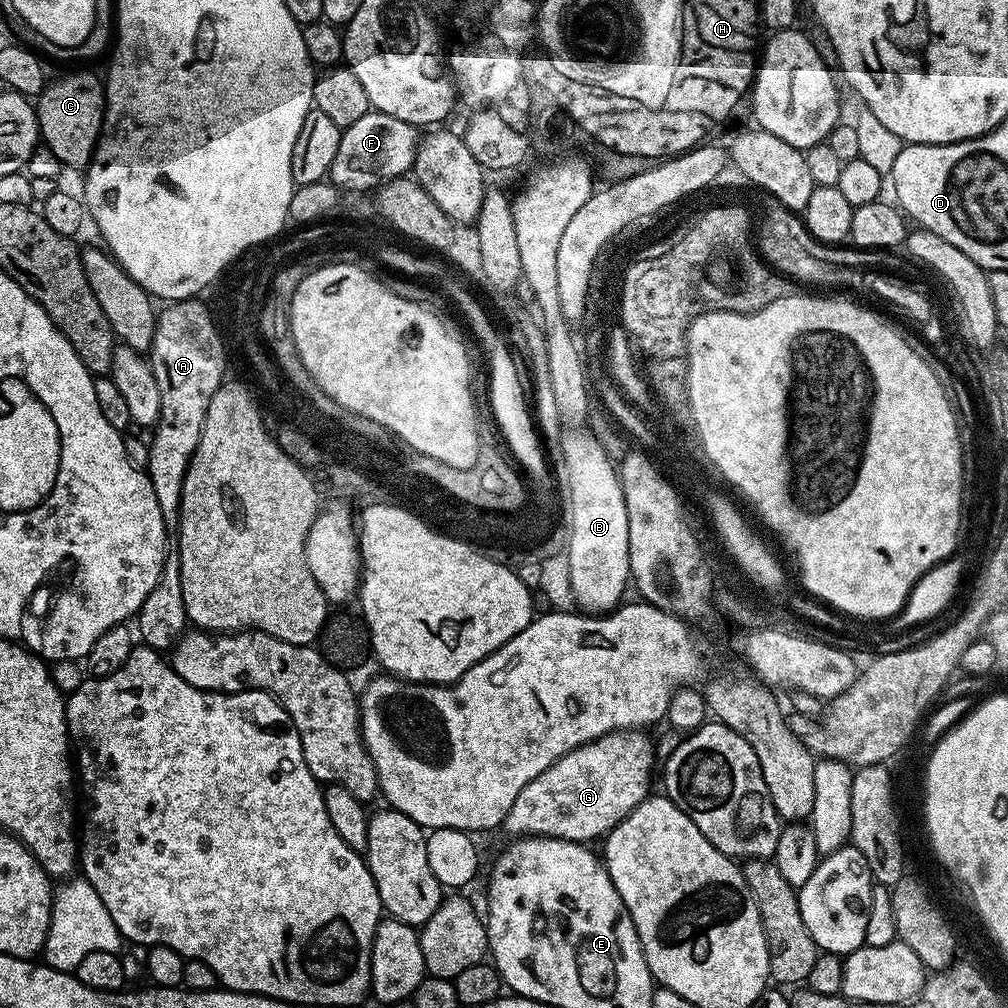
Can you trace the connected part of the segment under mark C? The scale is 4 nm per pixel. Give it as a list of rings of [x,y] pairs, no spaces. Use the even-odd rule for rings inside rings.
[[[76,72],[47,85],[34,104],[40,123],[40,140],[50,149],[65,169],[87,169],[104,124],[104,84],[92,72]]]

